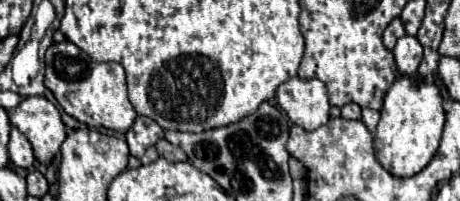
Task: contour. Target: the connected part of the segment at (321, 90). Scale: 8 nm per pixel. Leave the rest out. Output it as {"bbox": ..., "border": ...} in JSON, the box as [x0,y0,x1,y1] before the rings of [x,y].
{"bbox":[276,77,330,129],"border":[[[300,77],[282,83],[276,91],[278,105],[288,113],[294,125],[302,129],[318,129],[330,121],[330,103],[326,85],[318,79],[302,81]]]}

